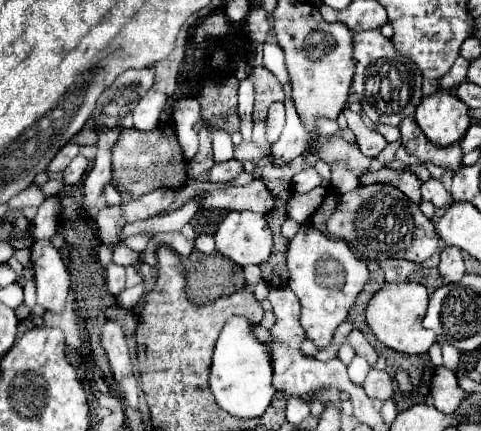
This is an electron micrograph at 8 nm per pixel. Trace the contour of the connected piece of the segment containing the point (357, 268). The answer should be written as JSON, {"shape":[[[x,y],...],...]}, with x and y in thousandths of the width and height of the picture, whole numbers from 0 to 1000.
{"shape":[[[626,517],[617,545],[601,559],[597,619],[605,633],[601,666],[626,703],[626,759],[659,810],[676,810],[684,805],[696,763],[734,712],[755,661],[763,657],[763,615],[730,587],[717,559],[680,550],[663,531]]]}

